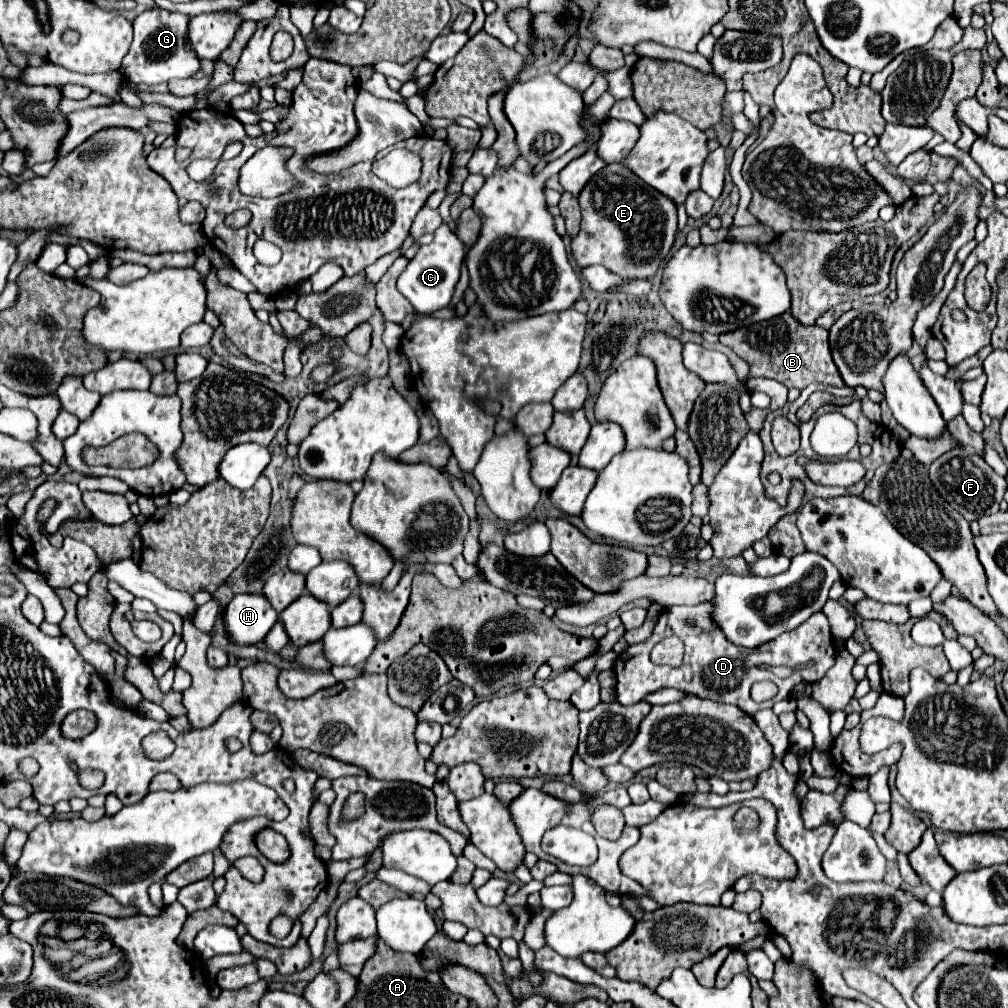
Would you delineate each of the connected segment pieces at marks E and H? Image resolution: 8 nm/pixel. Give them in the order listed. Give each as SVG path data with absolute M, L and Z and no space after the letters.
M607 164L581 190L581 232L571 240L577 264L601 264L623 280L653 278L677 236L677 208L669 198L649 188L625 164Z
M237 594L223 612L229 640L241 646L257 644L277 622L277 612L261 594Z

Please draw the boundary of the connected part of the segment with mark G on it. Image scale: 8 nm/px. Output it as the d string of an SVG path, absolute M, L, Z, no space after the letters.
M151 8L141 12L133 20L133 44L121 62L121 76L133 84L161 84L171 78L191 78L201 70L197 52L189 44L189 20L191 16L169 12L161 8Z

